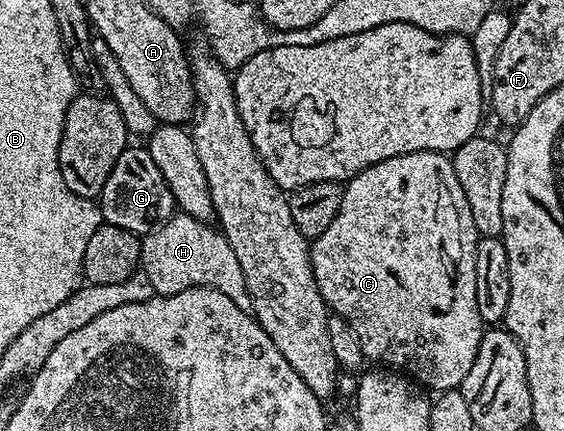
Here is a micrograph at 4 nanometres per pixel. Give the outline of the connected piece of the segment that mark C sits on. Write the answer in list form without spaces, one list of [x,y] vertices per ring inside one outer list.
[[[411,152],[386,158],[386,162],[378,162],[374,166],[362,169],[358,175],[344,184],[338,218],[334,218],[334,222],[330,222],[330,226],[326,226],[326,230],[322,230],[322,234],[315,237],[310,244],[314,282],[329,309],[335,315],[346,318],[346,322],[350,322],[350,326],[354,328],[354,334],[358,334],[358,342],[362,342],[365,361],[376,366],[387,366],[392,370],[403,370],[425,389],[436,388],[437,393],[450,392],[459,389],[466,374],[470,374],[470,366],[474,366],[474,354],[478,354],[478,346],[486,331],[486,324],[478,314],[478,294],[474,278],[477,239],[474,217],[470,215],[470,206],[466,206],[466,194],[462,194],[462,186],[458,186],[454,166],[445,153]]]

